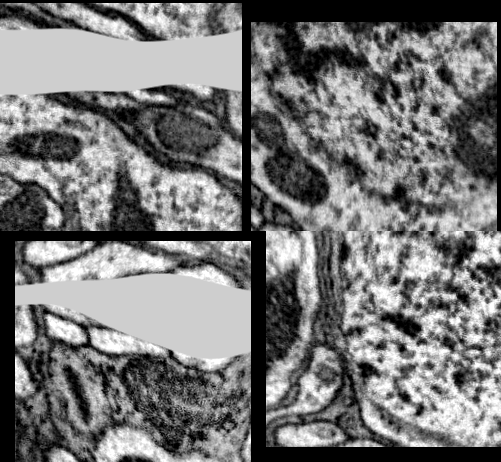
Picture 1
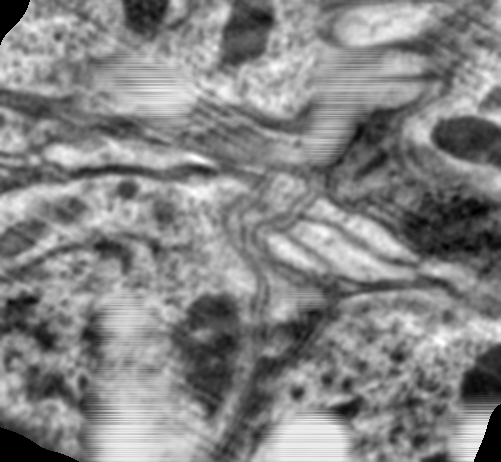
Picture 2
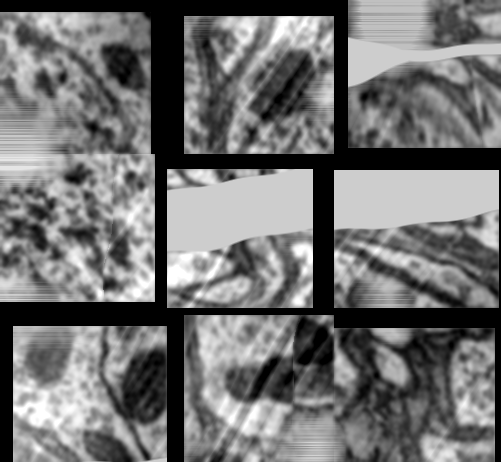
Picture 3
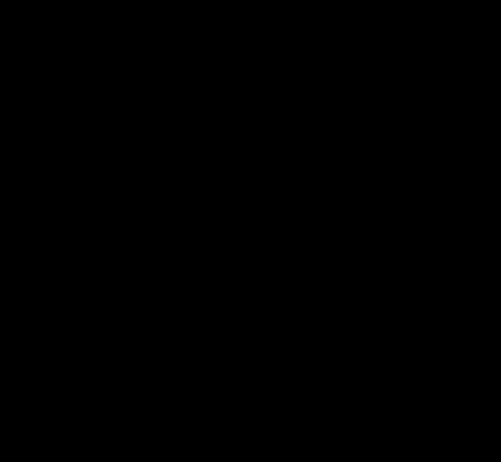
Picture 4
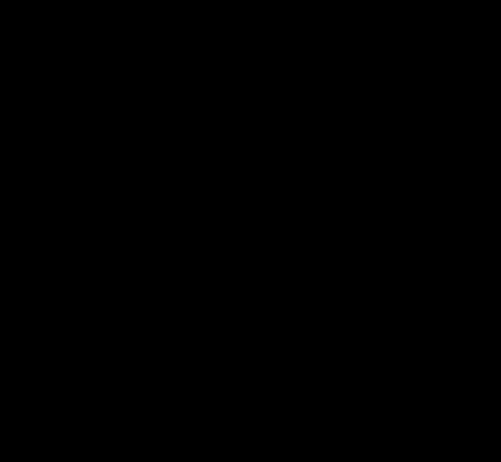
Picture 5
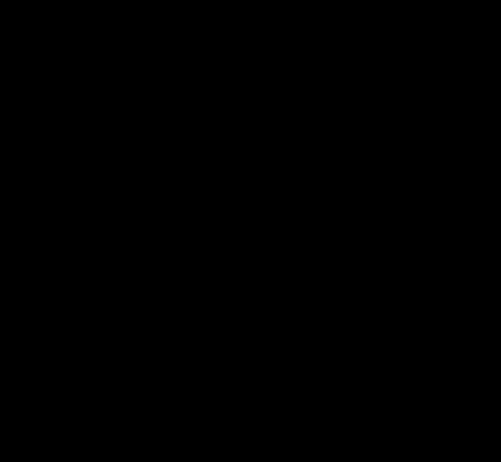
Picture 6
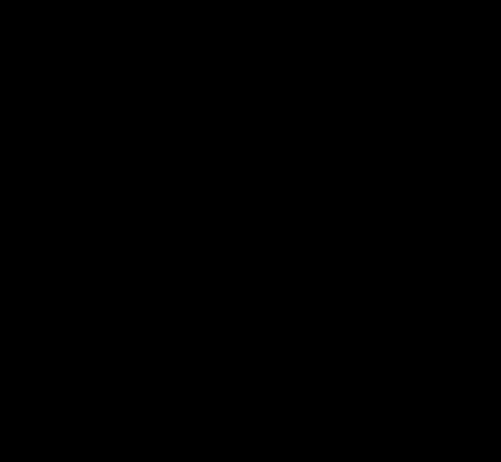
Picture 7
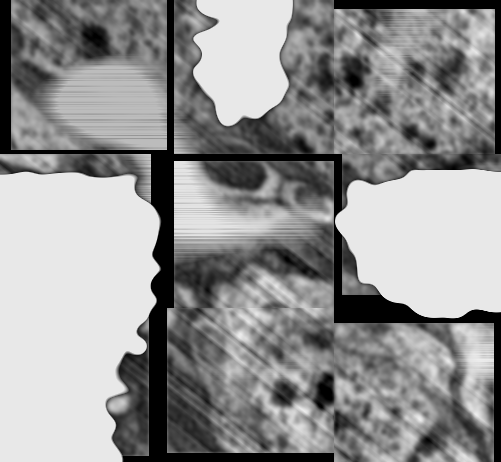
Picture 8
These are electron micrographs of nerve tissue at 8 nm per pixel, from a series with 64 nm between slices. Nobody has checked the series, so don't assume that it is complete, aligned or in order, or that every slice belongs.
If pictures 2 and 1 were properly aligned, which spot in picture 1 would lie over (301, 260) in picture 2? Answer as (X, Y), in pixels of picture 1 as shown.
(53, 248)

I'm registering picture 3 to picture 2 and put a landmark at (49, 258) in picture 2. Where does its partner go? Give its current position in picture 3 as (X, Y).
(91, 75)

